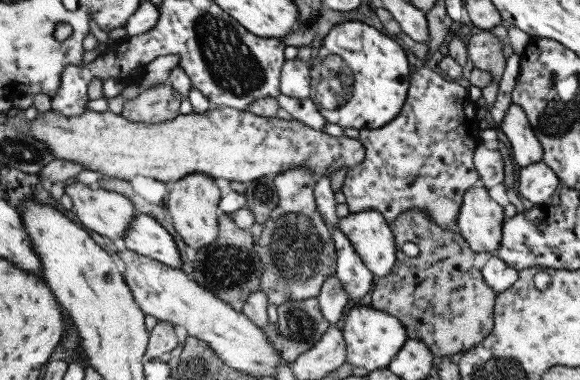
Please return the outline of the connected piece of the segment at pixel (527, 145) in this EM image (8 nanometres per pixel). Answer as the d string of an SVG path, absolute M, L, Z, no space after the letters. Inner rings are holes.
M509 103L500 125L500 137L506 141L519 168L541 161L541 144L535 138L523 109Z

